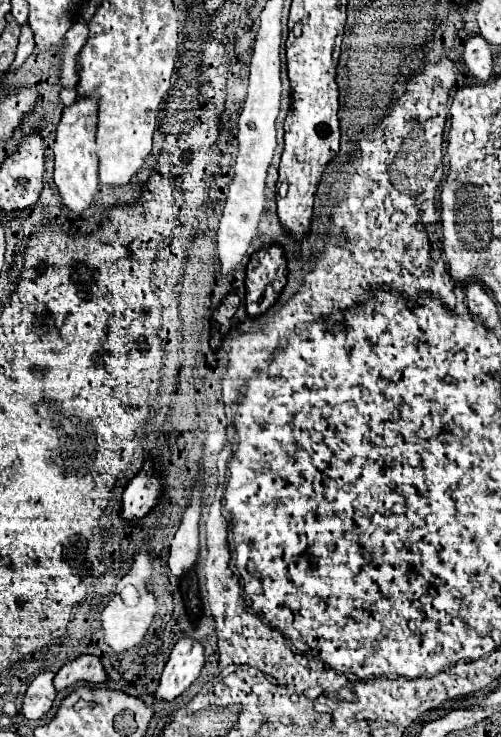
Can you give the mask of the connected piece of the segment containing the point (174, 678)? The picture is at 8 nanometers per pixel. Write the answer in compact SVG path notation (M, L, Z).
M181 637L169 655L169 661L165 663L155 697L163 701L175 699L199 677L203 665L203 645L193 637Z

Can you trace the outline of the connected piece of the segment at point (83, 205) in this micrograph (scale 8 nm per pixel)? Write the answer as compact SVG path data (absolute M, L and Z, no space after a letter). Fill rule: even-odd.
M79 99L63 111L63 117L57 125L57 139L53 143L53 151L55 151L53 181L59 189L63 205L75 213L83 213L93 203L97 187L99 187L97 153L95 153L95 123L97 123L95 99Z

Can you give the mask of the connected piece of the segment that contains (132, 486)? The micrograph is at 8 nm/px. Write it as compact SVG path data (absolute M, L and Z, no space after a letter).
M143 471L137 473L123 491L123 519L137 521L145 517L149 509L157 505L161 489L163 487L155 485L155 479L151 475L145 475Z

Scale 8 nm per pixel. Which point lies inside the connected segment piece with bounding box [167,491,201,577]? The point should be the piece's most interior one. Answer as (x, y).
(184, 548)

